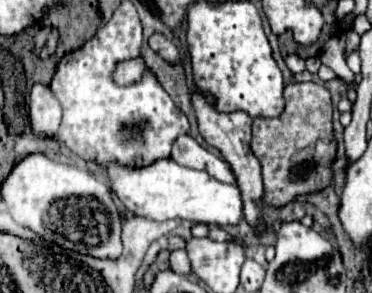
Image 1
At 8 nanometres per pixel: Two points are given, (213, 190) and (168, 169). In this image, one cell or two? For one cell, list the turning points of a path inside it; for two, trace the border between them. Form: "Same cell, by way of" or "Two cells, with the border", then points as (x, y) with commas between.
Same cell, by way of (191, 183)

